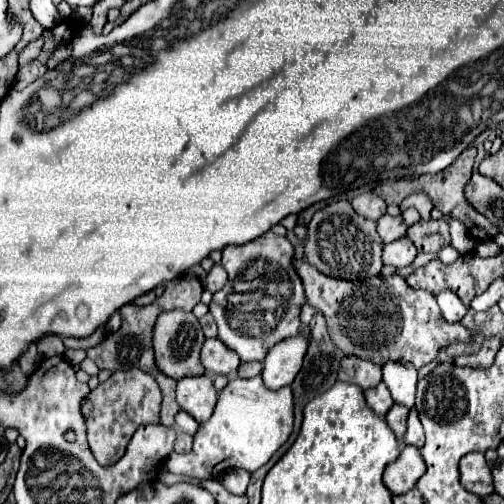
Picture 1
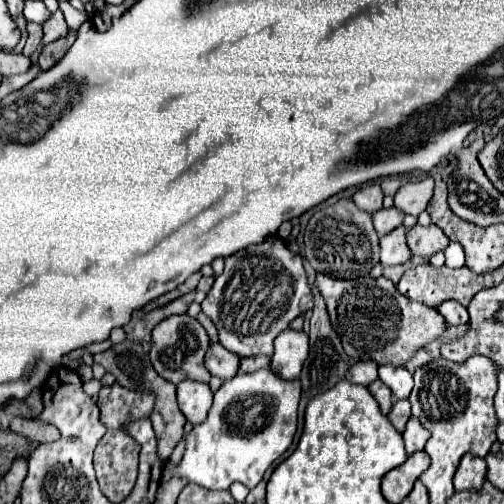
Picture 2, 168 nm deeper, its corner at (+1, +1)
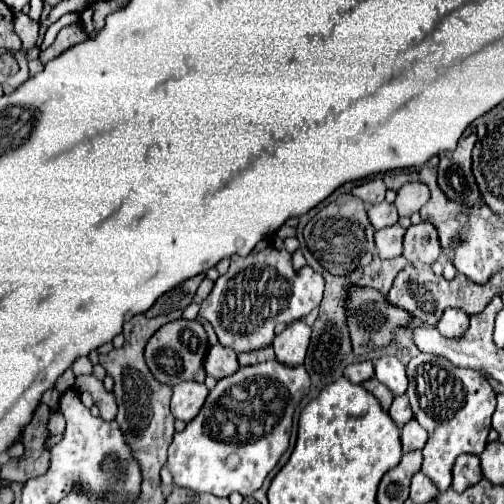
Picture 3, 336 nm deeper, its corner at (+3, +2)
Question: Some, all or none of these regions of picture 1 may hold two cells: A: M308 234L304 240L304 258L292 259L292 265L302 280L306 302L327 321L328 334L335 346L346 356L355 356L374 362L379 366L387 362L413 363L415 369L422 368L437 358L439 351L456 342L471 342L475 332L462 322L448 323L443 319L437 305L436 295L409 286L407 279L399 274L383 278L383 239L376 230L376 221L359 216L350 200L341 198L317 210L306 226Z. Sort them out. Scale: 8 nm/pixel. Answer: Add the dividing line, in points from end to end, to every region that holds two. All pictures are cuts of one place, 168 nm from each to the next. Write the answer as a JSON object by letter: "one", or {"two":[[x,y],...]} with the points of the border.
{"A":{"two":[[303,258],[307,259],[324,275],[330,277],[360,280],[379,275]]}}

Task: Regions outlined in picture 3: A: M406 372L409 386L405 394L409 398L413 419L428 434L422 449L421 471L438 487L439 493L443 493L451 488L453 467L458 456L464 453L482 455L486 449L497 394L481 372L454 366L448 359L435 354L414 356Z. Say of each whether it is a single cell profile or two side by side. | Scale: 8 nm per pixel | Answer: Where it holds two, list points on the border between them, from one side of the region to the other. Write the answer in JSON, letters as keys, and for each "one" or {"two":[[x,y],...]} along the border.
{"A":"one"}

